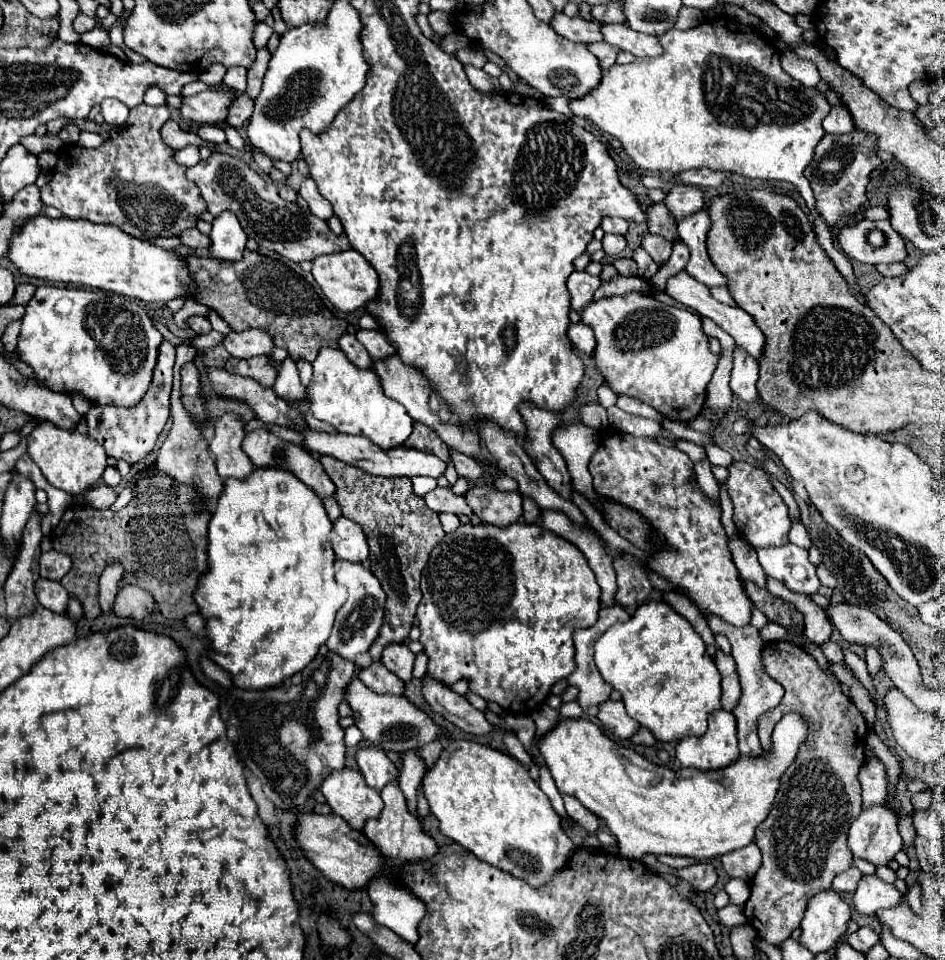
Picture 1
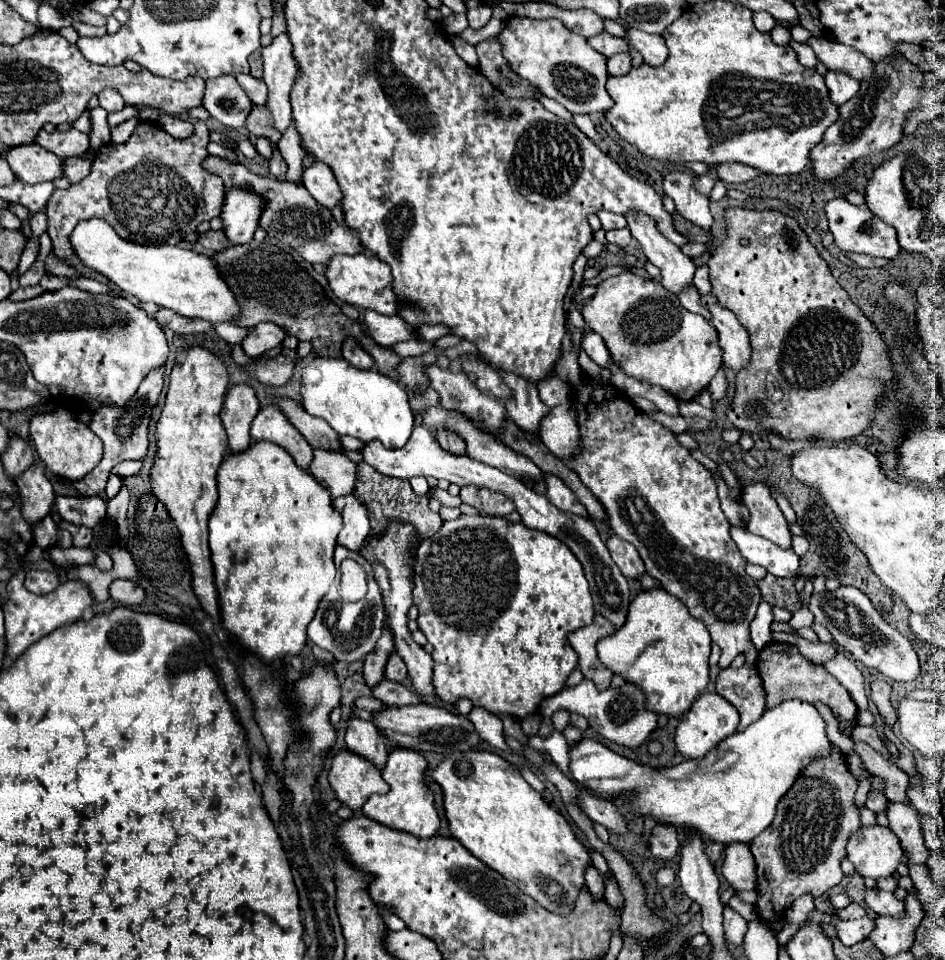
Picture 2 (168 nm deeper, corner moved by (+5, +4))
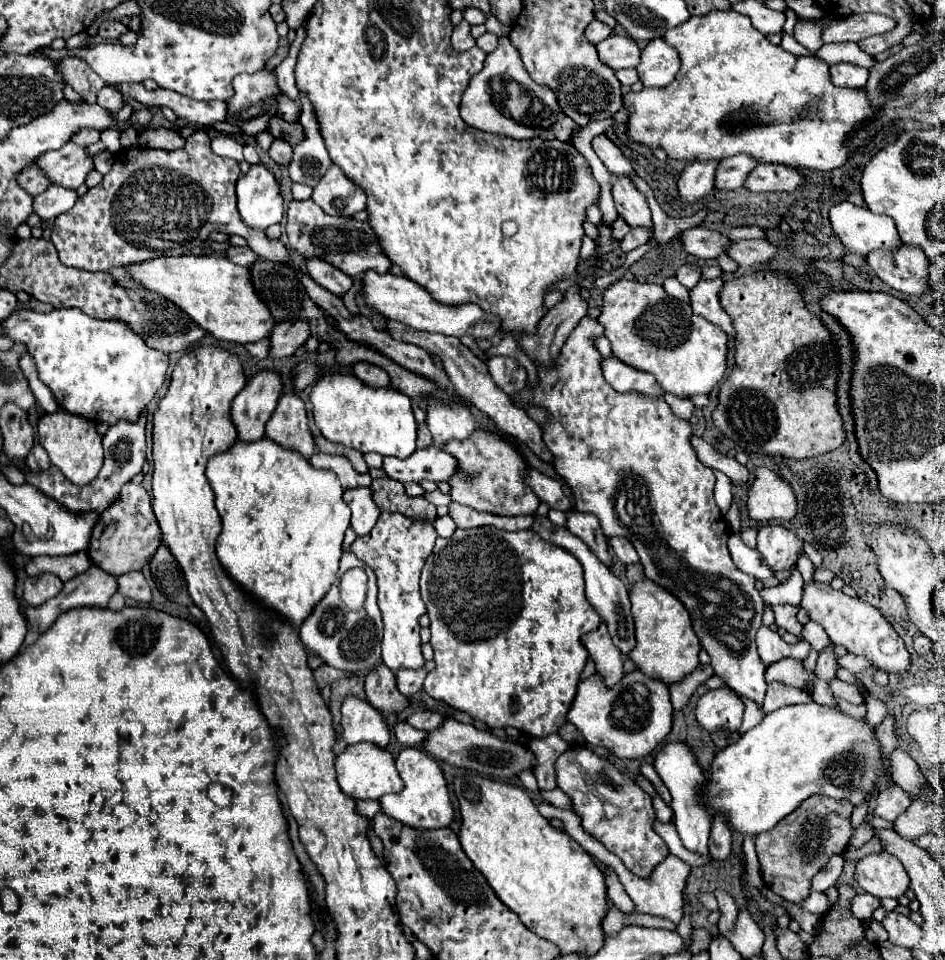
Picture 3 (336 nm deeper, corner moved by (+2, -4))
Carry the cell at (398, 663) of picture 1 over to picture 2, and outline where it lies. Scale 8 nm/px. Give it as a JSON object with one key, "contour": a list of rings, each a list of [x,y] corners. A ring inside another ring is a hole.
{"contour":[[[396,652],[390,654],[384,676],[388,680],[394,680],[394,682],[402,682],[406,678],[406,664],[404,664],[404,660],[400,660],[400,656]]]}

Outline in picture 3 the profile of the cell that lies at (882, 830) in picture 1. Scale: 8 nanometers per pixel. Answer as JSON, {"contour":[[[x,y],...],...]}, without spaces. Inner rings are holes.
{"contour":[[[887,852],[861,858],[857,862],[855,880],[867,894],[873,894],[877,898],[887,896],[897,900],[909,888],[909,876],[903,864],[899,864],[899,860]]]}

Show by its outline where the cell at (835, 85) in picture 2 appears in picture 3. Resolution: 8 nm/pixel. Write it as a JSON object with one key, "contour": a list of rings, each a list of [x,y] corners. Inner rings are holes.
{"contour":[[[839,62],[839,64],[831,66],[831,80],[837,86],[859,88],[859,86],[867,84],[867,78],[869,78],[867,68],[861,68],[861,66],[849,64],[849,62]]]}

